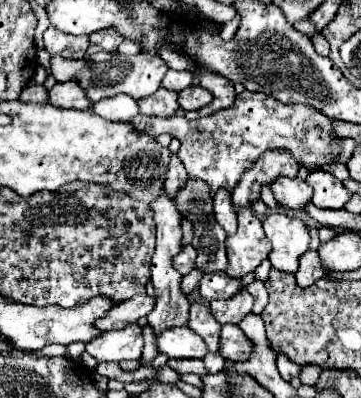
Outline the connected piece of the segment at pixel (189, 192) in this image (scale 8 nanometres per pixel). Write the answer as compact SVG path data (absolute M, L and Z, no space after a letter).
M188 182L178 194L178 208L184 212L186 220L194 224L194 240L192 246L198 252L196 268L204 274L208 272L224 272L228 266L224 240L226 232L214 222L212 198L206 194L206 186L202 182Z

